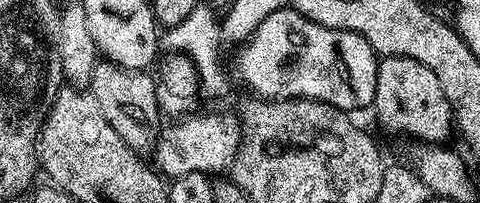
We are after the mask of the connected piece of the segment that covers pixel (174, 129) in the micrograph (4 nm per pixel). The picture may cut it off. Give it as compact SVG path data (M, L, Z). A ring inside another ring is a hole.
M195 113L170 121L173 123L166 130L164 127L160 131L155 147L155 166L166 179L172 180L187 172L201 172L213 176L216 175L216 170L228 171L232 167L243 133L238 115Z

